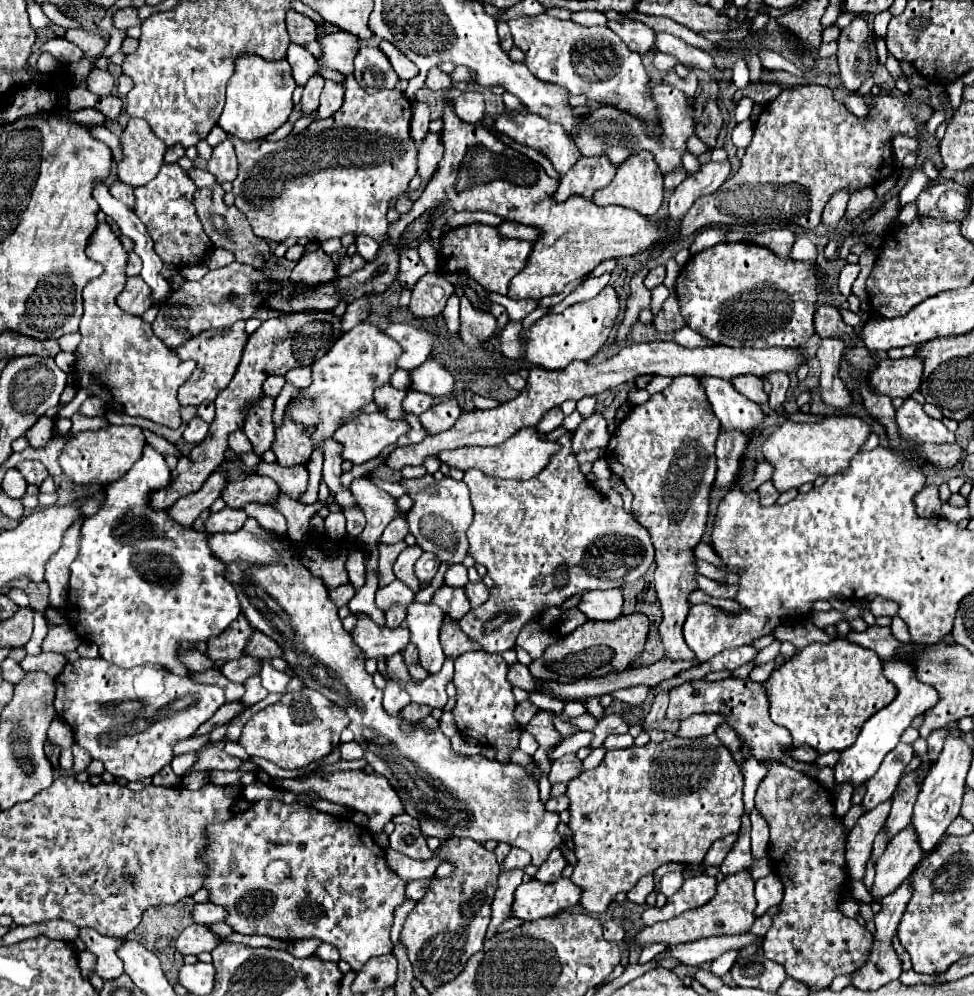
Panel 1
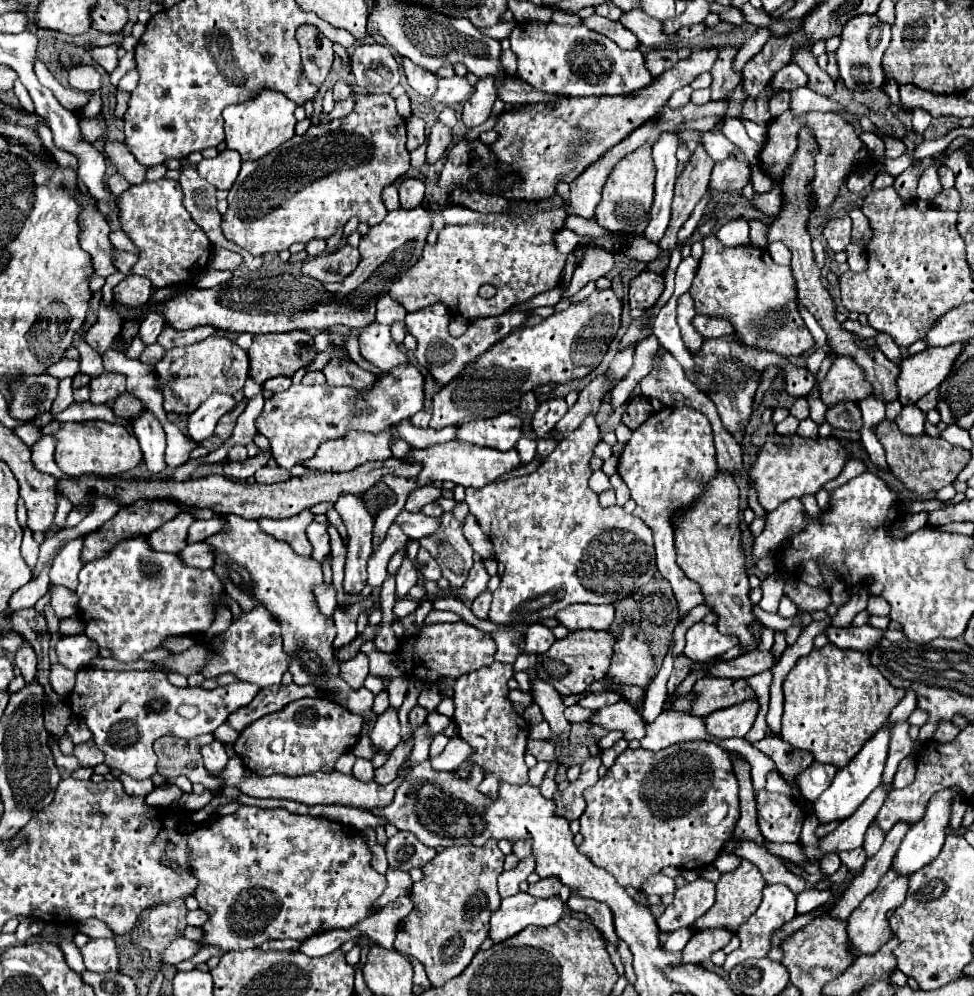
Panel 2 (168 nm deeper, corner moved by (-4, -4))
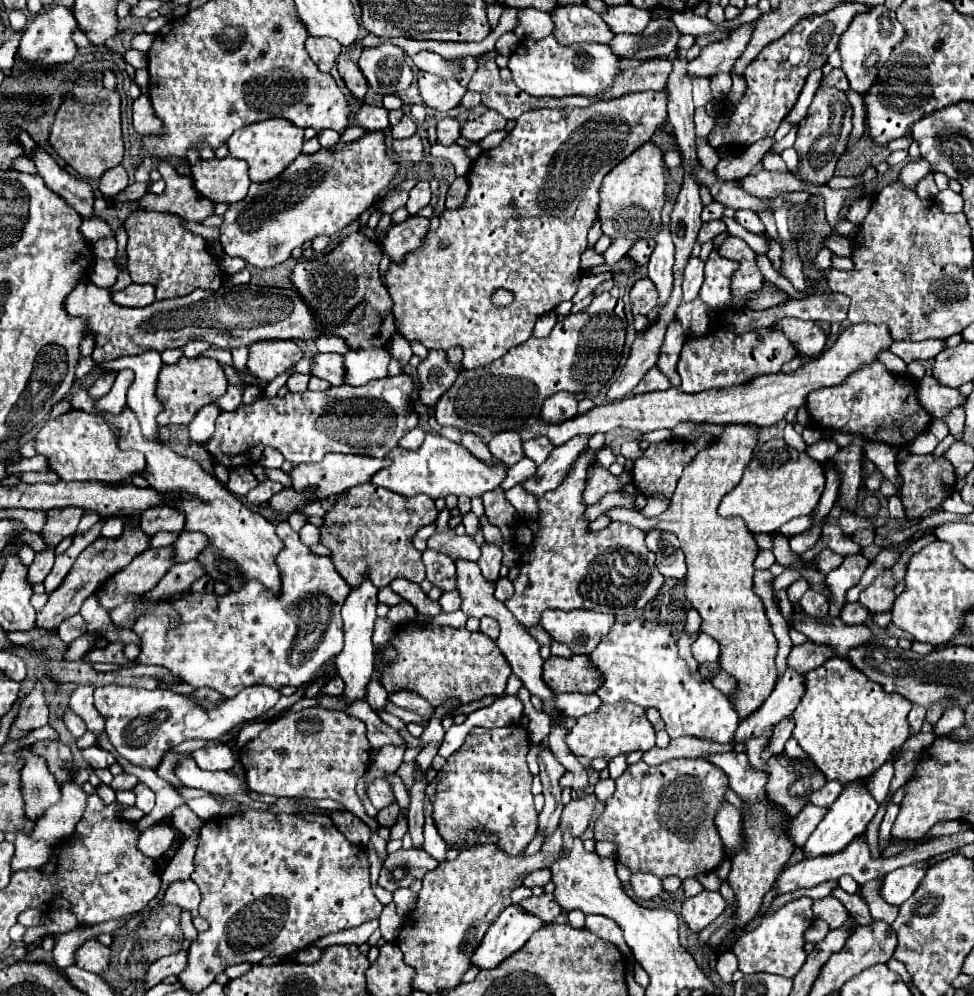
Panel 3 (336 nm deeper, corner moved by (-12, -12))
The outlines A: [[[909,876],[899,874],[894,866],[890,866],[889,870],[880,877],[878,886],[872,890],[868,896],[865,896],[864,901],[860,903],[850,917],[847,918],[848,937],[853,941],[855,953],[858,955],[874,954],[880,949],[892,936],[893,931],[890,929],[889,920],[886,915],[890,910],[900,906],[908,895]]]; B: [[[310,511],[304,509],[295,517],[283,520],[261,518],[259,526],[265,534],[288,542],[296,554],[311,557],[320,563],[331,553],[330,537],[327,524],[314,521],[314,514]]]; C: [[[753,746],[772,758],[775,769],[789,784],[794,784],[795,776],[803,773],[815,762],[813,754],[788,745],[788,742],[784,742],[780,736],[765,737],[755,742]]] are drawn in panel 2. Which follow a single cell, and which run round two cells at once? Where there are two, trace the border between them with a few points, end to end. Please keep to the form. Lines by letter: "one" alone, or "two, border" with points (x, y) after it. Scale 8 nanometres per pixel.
A: one
B: two, border (314, 521), (305, 530), (311, 548), (311, 556)
C: one

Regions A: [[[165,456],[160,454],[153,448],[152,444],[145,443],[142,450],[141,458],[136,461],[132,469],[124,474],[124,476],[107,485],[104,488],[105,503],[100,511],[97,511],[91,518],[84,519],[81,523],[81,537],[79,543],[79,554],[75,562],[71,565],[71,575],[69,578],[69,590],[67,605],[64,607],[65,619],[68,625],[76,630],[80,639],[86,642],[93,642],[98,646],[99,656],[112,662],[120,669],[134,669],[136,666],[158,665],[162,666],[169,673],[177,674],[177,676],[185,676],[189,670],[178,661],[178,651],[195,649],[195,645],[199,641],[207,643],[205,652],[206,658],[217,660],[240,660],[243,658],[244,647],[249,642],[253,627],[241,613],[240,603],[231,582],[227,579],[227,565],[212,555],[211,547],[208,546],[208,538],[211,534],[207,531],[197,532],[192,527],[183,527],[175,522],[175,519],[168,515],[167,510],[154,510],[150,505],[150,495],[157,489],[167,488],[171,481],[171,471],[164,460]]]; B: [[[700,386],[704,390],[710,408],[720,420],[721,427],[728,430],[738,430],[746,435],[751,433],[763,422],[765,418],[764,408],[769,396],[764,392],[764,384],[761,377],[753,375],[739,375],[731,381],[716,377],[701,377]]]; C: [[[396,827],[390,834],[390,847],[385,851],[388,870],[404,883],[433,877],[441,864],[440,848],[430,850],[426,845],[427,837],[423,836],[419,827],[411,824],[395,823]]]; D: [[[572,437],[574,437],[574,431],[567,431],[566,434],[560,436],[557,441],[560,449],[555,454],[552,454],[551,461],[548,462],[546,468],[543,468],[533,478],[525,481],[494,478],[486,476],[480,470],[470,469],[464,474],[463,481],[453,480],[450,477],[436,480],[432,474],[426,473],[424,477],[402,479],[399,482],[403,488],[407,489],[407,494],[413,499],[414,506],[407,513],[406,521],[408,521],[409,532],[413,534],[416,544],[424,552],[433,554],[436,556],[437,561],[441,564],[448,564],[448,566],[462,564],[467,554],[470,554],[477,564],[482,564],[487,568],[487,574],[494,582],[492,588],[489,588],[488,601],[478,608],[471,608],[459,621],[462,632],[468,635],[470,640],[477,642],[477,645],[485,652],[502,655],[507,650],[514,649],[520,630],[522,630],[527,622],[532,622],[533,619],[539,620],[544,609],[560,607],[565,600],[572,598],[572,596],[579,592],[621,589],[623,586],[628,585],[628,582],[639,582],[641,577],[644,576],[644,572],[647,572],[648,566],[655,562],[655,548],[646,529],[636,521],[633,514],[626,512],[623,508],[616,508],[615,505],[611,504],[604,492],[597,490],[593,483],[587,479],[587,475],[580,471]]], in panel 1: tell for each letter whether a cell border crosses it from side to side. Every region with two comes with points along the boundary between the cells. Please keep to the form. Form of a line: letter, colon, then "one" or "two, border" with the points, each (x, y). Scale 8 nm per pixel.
A: two, border (240, 612), (221, 633), (213, 636), (206, 642)
B: two, border (731, 381), (731, 384), (739, 392), (762, 407)
C: two, border (389, 850), (404, 853), (417, 860), (427, 860), (431, 857), (433, 851)
D: two, border (463, 480), (468, 489), (473, 511), (471, 521), (466, 530), (468, 553)

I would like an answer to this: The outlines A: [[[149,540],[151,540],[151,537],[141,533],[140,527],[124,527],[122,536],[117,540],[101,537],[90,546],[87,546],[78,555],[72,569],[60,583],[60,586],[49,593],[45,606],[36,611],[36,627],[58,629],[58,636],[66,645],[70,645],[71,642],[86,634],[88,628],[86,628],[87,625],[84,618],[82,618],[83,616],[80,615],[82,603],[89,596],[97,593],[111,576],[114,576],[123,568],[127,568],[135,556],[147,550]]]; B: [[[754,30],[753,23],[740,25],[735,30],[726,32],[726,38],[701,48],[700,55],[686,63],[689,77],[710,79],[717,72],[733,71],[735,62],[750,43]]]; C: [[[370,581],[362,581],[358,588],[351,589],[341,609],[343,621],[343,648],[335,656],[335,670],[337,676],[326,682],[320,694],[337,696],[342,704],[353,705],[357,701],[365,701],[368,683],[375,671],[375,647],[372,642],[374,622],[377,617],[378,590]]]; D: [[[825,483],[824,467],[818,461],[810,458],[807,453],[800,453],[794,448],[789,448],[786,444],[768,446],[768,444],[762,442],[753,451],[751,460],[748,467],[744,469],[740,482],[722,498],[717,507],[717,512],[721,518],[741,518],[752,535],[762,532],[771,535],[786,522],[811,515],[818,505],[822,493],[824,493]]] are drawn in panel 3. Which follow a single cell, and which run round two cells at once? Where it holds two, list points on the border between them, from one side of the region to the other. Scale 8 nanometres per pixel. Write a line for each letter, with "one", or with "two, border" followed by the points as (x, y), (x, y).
A: two, border (79, 613), (76, 612), (66, 617), (57, 628)
B: one
C: two, border (337, 676), (343, 682), (340, 698)
D: one

